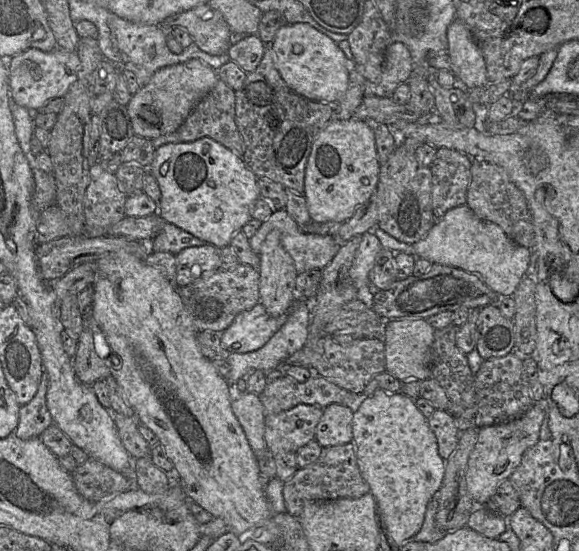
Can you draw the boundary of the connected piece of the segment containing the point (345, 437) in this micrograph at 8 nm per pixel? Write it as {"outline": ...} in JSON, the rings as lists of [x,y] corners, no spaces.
{"outline":[[[332,403],[323,409],[316,427],[315,440],[324,448],[344,445],[353,440],[353,411],[346,405]]]}

